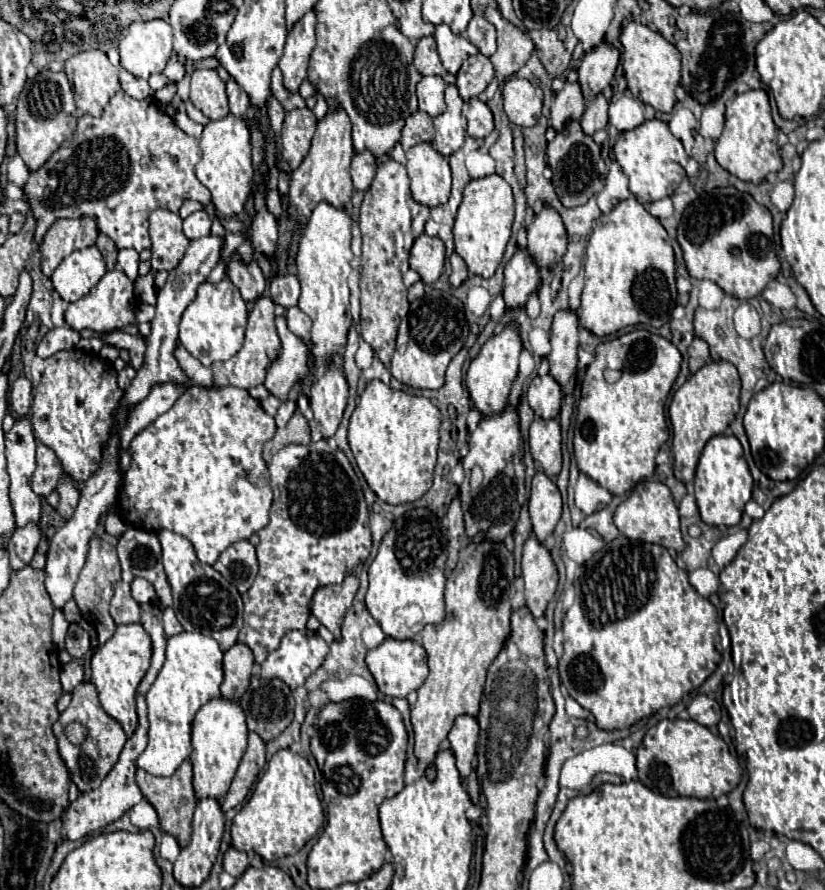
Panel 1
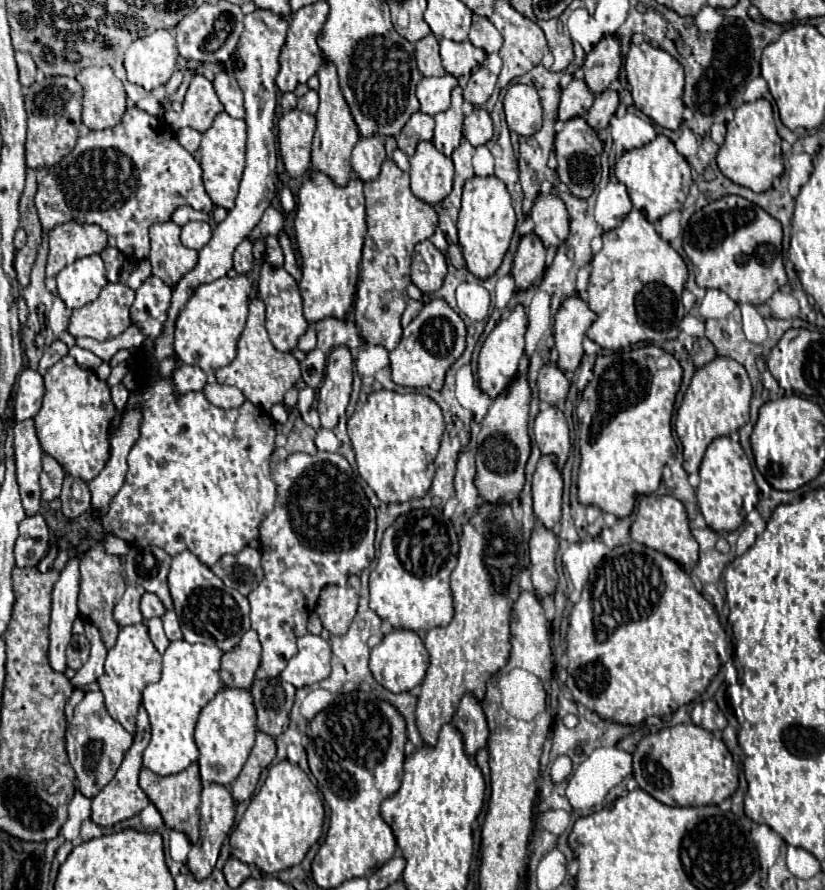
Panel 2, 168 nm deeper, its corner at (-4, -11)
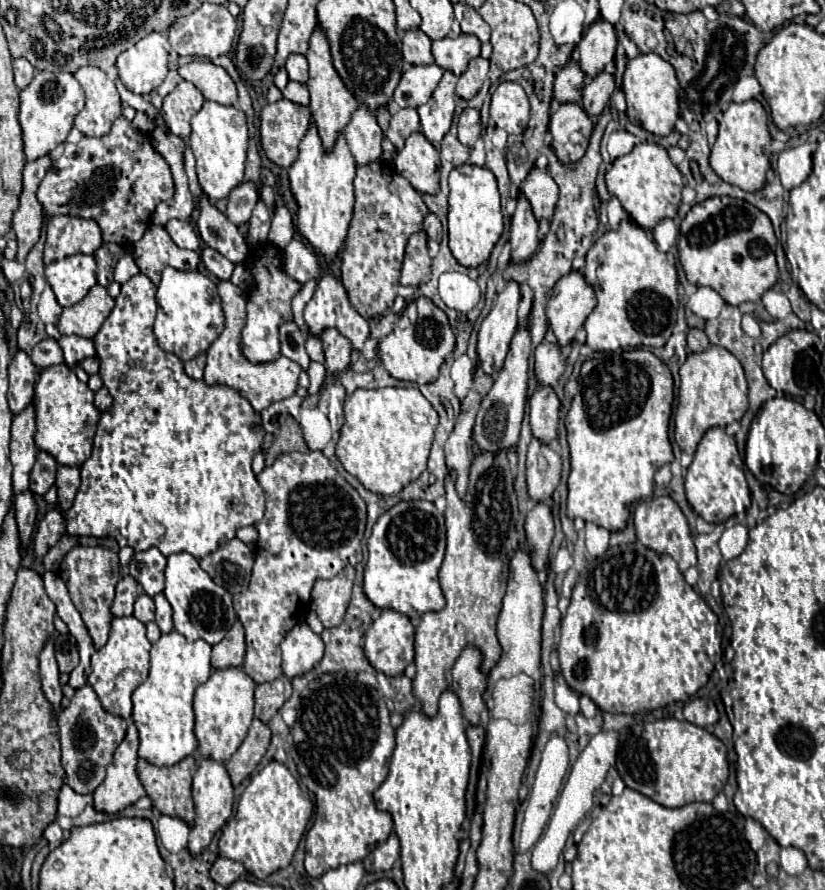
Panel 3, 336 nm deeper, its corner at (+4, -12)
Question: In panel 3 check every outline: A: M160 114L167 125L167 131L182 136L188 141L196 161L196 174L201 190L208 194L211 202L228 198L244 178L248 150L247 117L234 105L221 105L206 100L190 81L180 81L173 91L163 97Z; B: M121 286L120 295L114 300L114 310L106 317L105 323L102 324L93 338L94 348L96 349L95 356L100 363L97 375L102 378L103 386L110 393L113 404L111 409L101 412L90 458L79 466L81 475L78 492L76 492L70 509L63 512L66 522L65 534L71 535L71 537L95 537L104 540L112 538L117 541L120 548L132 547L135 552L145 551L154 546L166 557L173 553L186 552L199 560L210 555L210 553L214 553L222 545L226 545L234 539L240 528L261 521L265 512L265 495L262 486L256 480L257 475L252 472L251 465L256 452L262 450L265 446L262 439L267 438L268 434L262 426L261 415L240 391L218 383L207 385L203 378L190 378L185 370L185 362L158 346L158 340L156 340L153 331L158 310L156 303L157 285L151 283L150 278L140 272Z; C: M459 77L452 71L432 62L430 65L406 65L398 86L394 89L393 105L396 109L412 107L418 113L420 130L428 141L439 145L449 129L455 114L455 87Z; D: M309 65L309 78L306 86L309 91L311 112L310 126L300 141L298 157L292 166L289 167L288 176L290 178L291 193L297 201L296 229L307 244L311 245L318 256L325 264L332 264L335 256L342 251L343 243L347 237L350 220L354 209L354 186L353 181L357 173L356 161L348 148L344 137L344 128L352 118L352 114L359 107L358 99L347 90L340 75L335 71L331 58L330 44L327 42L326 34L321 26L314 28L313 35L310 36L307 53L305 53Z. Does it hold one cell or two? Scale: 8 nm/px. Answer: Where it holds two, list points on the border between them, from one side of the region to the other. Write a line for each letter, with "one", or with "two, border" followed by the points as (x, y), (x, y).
A: two, border (206, 100), (190, 119), (188, 140)
B: one
C: two, border (445, 70), (431, 95), (425, 102), (415, 108)
D: two, border (312, 120), (322, 144), (328, 149), (335, 141), (335, 136), (340, 131), (342, 132)

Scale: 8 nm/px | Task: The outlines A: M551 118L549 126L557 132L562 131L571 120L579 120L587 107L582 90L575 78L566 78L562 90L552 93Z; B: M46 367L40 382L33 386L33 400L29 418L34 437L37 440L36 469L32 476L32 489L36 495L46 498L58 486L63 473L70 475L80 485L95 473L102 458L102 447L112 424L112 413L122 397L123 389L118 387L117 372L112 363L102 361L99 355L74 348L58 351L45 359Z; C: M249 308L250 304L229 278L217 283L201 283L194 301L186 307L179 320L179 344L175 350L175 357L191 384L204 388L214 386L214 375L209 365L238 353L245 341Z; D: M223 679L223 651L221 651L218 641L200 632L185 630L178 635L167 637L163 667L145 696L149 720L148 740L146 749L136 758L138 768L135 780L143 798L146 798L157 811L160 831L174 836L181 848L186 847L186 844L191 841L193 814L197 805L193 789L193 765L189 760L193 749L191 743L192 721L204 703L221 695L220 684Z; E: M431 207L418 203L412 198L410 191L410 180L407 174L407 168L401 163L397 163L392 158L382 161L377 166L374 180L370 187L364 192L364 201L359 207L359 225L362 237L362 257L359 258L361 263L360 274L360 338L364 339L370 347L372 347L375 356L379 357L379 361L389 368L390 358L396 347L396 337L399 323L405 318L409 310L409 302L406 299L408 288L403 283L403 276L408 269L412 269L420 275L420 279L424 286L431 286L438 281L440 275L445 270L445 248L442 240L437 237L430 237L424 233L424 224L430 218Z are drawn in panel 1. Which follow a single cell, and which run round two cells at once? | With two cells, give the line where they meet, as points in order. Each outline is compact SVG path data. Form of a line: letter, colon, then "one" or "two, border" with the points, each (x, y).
A: one
B: two, border (37, 442), (43, 442), (55, 454), (63, 472)
C: two, border (179, 344), (194, 356), (208, 366)
D: two, border (188, 760), (186, 759), (171, 774), (165, 776), (158, 776), (138, 767)
E: two, border (423, 233), (410, 247), (408, 253), (409, 267)

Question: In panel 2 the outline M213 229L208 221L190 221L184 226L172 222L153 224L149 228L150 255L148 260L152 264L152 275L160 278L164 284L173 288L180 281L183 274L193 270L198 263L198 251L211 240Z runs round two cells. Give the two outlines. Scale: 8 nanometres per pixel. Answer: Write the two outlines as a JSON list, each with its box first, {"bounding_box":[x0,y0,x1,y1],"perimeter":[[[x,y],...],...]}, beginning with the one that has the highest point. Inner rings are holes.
[{"bounding_box":[148,219,198,288],"perimeter":[[[172,219],[149,228],[149,244],[148,260],[152,264],[152,275],[170,288],[198,263],[198,251],[182,244],[181,227]]]},{"bounding_box":[181,221,212,251],"perimeter":[[[190,221],[181,226],[181,241],[186,248],[200,251],[211,240],[212,233],[208,221]]]}]

